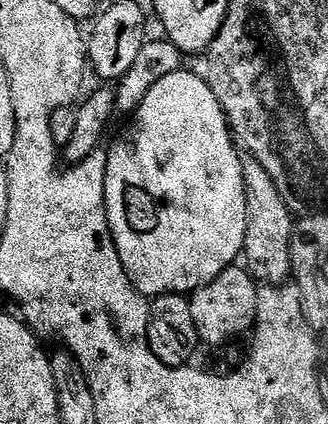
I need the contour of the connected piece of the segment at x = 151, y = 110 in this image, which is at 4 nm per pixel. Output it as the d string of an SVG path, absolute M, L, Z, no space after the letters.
M170 70L164 71L163 76L160 80L155 80L153 86L147 89L147 92L143 95L143 100L139 104L134 105L133 113L135 117L131 120L131 125L116 138L111 144L111 149L107 152L107 168L102 169L103 174L103 215L102 219L105 221L105 232L109 237L110 247L113 249L114 259L117 261L118 267L121 269L126 281L144 298L150 298L150 296L167 296L170 292L184 292L184 294L190 294L195 289L200 288L203 284L209 283L214 276L220 276L226 268L232 263L231 260L236 259L237 256L237 229L241 224L241 201L245 196L245 176L241 171L239 173L239 160L235 157L233 152L233 133L227 123L227 117L223 114L223 107L219 105L219 99L213 94L210 84L207 83L206 79L202 75L199 76L195 72L170 72Z

